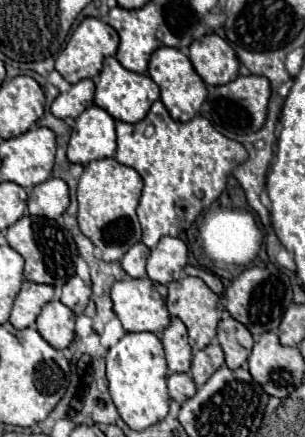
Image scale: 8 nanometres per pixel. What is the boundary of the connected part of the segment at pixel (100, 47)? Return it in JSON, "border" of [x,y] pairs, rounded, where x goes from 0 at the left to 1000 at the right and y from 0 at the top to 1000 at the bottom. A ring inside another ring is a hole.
{"border":[[[285,39],[226,85],[220,108],[180,140],[180,158],[226,185],[233,176],[305,181],[331,167],[338,135],[377,126],[384,103],[390,80],[370,62],[311,39]]]}

